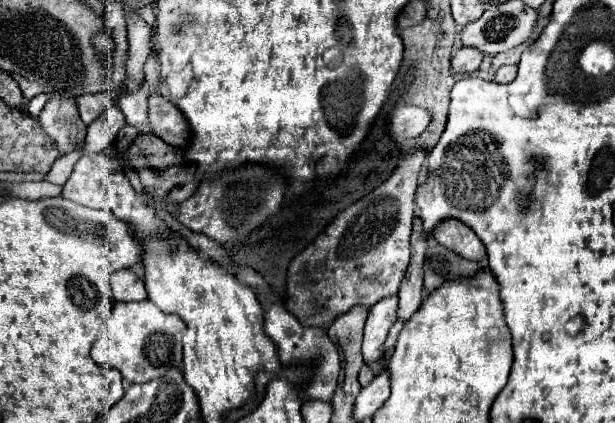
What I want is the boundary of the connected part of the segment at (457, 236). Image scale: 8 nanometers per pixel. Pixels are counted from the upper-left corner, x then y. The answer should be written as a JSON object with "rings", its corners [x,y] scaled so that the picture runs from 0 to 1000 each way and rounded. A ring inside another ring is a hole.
{"rings":[[[724,520],[724,530],[714,530],[711,548],[704,548],[704,563],[717,582],[737,591],[740,600],[759,615],[782,619],[792,610],[785,572],[776,563],[776,553],[763,534],[750,530],[746,520]]]}

